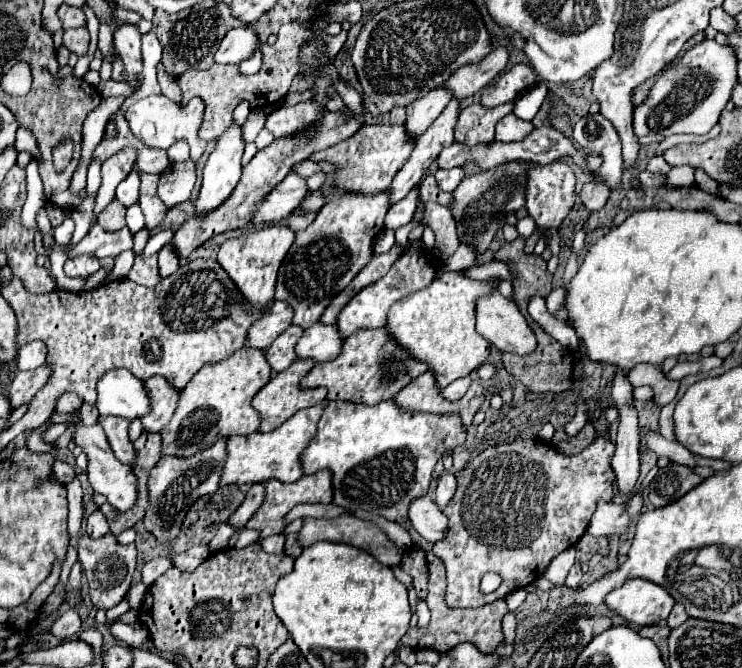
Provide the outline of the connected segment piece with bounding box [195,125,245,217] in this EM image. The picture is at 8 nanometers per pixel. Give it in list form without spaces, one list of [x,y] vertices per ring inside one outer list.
[[[231,125],[219,139],[209,155],[209,161],[203,169],[203,183],[199,197],[195,201],[195,215],[207,215],[209,211],[221,207],[225,199],[233,193],[235,185],[241,177],[241,155],[243,155],[243,139],[241,129]]]

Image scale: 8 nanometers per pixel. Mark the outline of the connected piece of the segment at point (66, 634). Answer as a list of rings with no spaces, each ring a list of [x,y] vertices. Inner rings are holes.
[[[65,611],[63,615],[59,615],[53,625],[49,627],[49,633],[61,641],[67,641],[67,639],[73,639],[77,633],[81,631],[81,619],[79,619],[79,613],[75,611]]]

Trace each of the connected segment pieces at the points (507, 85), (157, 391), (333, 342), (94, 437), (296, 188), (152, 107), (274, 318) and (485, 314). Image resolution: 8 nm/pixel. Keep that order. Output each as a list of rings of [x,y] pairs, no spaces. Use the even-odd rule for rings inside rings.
[[[519,63],[513,69],[509,69],[507,73],[503,73],[499,83],[489,85],[481,93],[479,101],[483,103],[483,107],[497,107],[503,103],[511,103],[521,95],[523,89],[535,85],[535,81],[537,81],[537,77],[531,71],[531,67],[527,63]]]
[[[151,377],[145,381],[145,389],[149,391],[149,399],[151,399],[151,411],[149,415],[145,415],[145,419],[141,419],[143,423],[143,431],[155,433],[159,429],[163,429],[169,419],[175,413],[177,407],[177,397],[179,391],[175,391],[163,377]]]
[[[315,323],[313,327],[303,331],[303,337],[295,345],[295,353],[299,359],[313,359],[315,363],[333,361],[341,353],[343,339],[335,325]]]
[[[73,411],[71,423],[77,427],[77,429],[73,431],[71,441],[73,441],[77,447],[81,447],[83,453],[87,455],[87,459],[89,459],[87,475],[89,475],[91,487],[93,487],[97,493],[105,495],[107,501],[109,501],[115,509],[119,509],[119,511],[131,509],[133,503],[135,503],[135,499],[137,499],[137,485],[135,485],[137,479],[135,479],[135,473],[131,471],[131,467],[125,467],[125,465],[113,455],[113,451],[111,451],[111,447],[109,447],[109,443],[107,443],[107,439],[105,439],[105,431],[101,431],[99,425],[85,427],[83,421],[81,421],[79,411]]]
[[[289,173],[277,187],[269,191],[261,199],[261,203],[255,207],[251,215],[253,225],[267,225],[267,223],[279,223],[289,217],[291,211],[299,207],[299,203],[307,197],[307,181],[295,173]]]
[[[149,95],[145,99],[139,99],[125,111],[125,119],[129,123],[129,129],[133,131],[135,137],[139,137],[145,145],[157,147],[167,151],[175,141],[187,139],[191,145],[191,159],[197,161],[205,153],[205,141],[199,138],[197,131],[201,127],[203,119],[203,101],[201,99],[191,99],[187,107],[181,107],[173,101],[169,101],[165,95]]]
[[[273,301],[273,305],[265,311],[253,327],[247,331],[247,345],[253,349],[267,349],[289,325],[293,319],[293,309],[287,303]]]
[[[493,291],[477,299],[477,333],[485,337],[491,345],[495,345],[497,349],[517,353],[517,355],[527,355],[537,347],[535,335],[529,329],[525,317],[519,313],[515,301],[509,297],[503,297],[499,291]]]

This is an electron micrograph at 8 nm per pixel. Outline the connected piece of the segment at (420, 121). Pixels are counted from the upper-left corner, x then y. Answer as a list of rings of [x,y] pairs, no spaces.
[[[437,87],[427,95],[423,95],[421,99],[407,105],[407,119],[405,119],[407,137],[413,141],[419,139],[427,131],[427,127],[441,115],[441,111],[447,107],[449,101],[451,101],[449,91]]]

